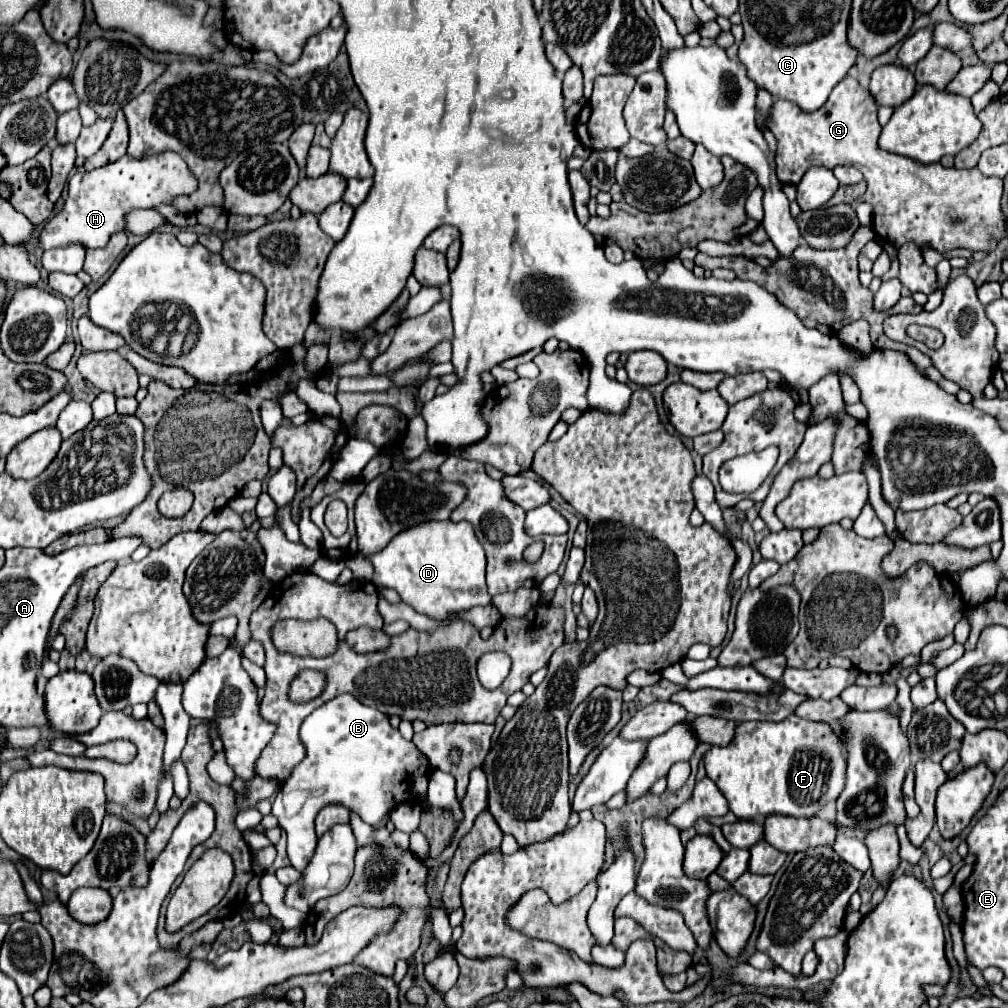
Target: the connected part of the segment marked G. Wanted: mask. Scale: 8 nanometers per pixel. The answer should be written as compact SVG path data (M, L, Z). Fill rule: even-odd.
M845 77L829 95L827 103L807 113L789 101L773 101L773 109L769 111L769 125L767 129L777 139L777 177L781 183L793 183L797 185L803 177L803 173L809 167L823 165L827 169L833 169L837 165L853 165L857 167L867 181L867 193L859 202L867 201L873 205L873 227L883 237L885 243L893 243L895 247L901 247L903 243L917 243L923 247L925 243L931 243L939 253L947 255L953 249L971 249L971 251L993 251L999 243L999 239L1005 237L1005 219L1001 213L1001 193L1003 193L1003 179L999 177L985 177L977 167L973 169L955 169L955 167L943 167L941 163L933 165L921 165L913 159L905 159L887 151L881 151L877 145L881 125L877 121L877 101L875 97L865 91L857 79Z

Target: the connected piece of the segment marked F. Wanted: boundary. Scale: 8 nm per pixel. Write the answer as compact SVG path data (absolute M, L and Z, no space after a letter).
M797 715L779 723L739 723L733 743L727 747L711 747L703 763L707 777L715 781L729 801L729 809L739 819L771 813L815 817L825 803L835 801L841 793L847 767L841 755L841 743L829 735L829 725Z

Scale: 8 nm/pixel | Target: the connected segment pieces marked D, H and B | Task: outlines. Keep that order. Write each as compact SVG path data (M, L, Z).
M429 521L411 527L393 537L385 549L369 555L369 561L375 567L373 585L395 589L403 603L441 623L461 611L489 605L492 600L485 583L485 551L473 525L465 521Z
M163 151L151 157L133 159L123 155L115 163L93 171L77 171L69 179L69 195L65 207L43 227L39 241L43 249L83 243L85 247L105 247L115 231L125 229L125 215L131 209L155 209L171 205L179 195L197 191L197 179L187 163L175 151Z
M349 693L339 695L329 703L321 705L319 709L315 709L303 721L299 729L299 739L307 751L305 759L293 769L289 779L285 779L285 783L281 785L271 811L277 817L279 827L287 833L287 855L297 871L303 871L303 867L309 865L309 859L313 857L317 845L315 817L323 807L339 803L347 811L357 813L367 825L379 827L393 807L397 807L399 803L417 801L427 795L431 765L429 761L425 761L425 755L411 741L405 741L397 729L391 727L389 717L385 713L377 711L375 707L363 705Z

